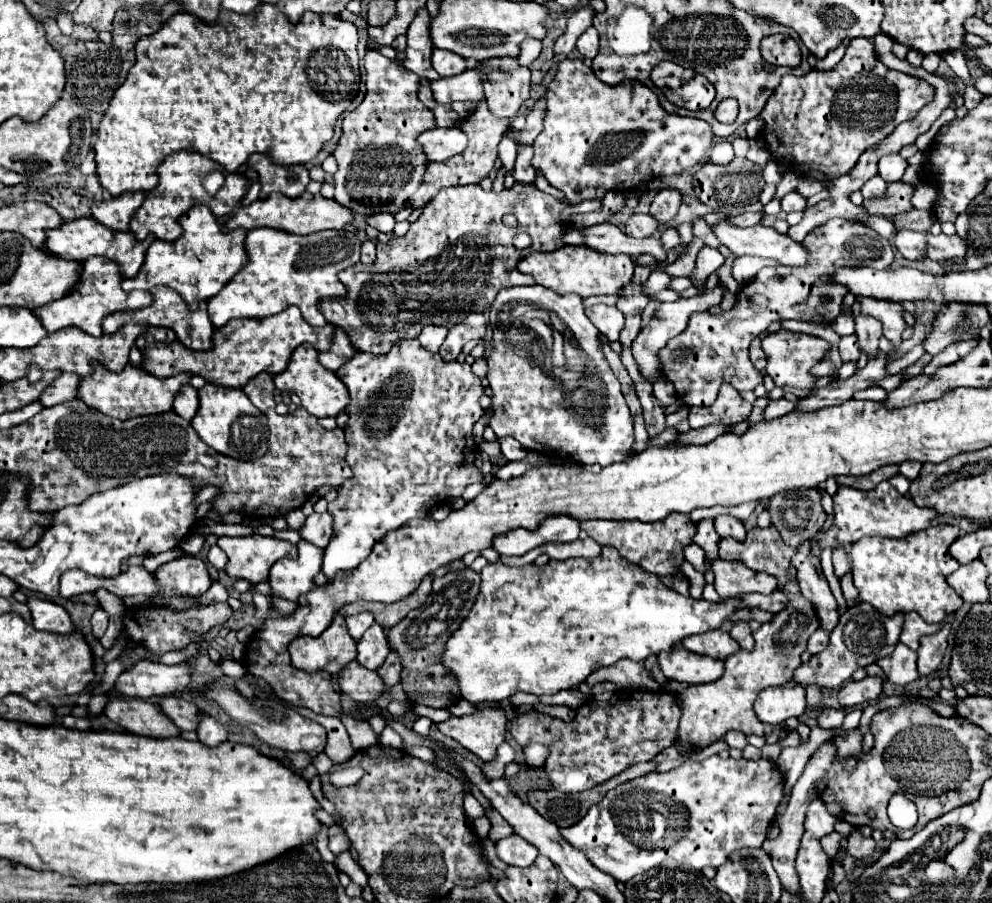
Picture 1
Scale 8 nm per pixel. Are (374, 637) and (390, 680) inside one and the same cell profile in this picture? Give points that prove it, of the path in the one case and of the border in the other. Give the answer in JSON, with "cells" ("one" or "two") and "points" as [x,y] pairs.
{"cells":"two","points":[[378,672],[378,670],[381,668],[381,665],[383,665],[383,663],[385,662],[387,655],[389,655],[389,653],[391,652],[391,648]]}

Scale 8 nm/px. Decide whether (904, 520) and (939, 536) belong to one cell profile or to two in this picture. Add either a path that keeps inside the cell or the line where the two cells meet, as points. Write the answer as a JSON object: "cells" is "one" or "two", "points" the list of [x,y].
{"cells":"two","points":[[849,549],[850,546],[853,546],[857,541],[866,536],[901,538],[911,533],[942,524],[956,525],[962,533]]}

